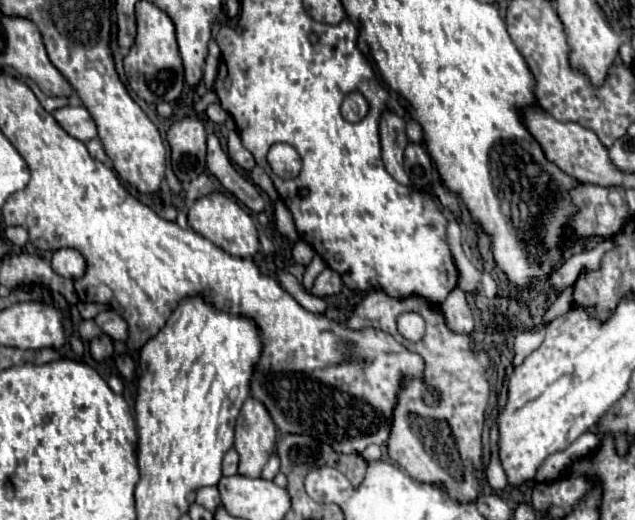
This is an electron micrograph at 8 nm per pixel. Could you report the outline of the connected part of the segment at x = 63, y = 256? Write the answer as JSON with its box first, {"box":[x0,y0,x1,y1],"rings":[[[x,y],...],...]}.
{"box":[52,248,86,278],"rings":[[[60,248],[52,254],[52,270],[64,278],[82,278],[84,270],[86,270],[86,262],[80,256],[78,250],[74,248]]]}

